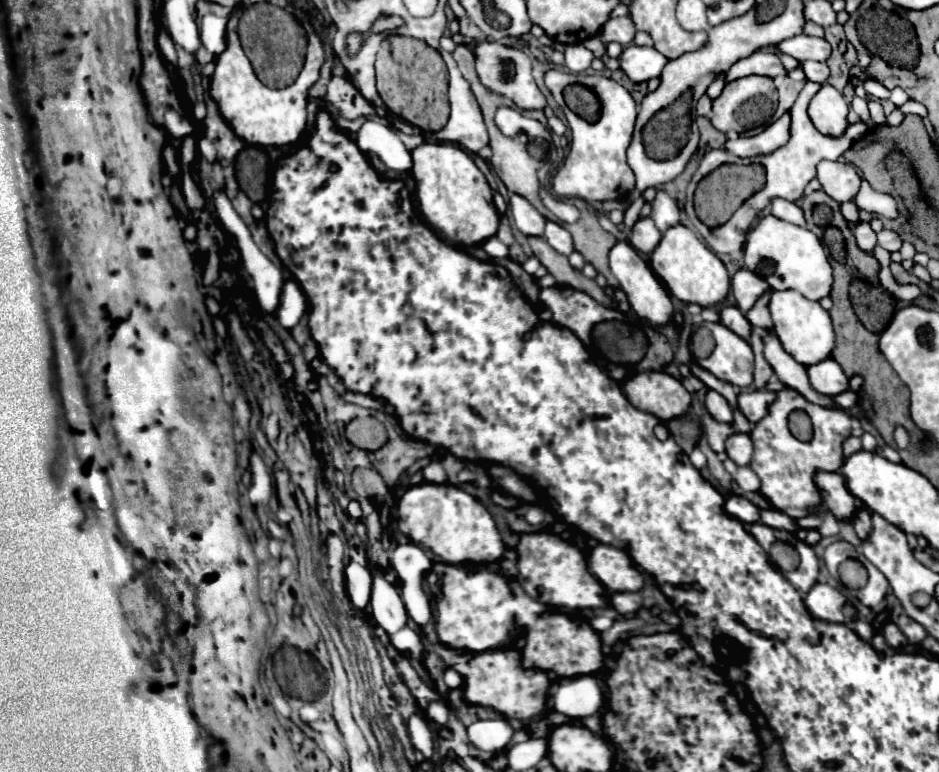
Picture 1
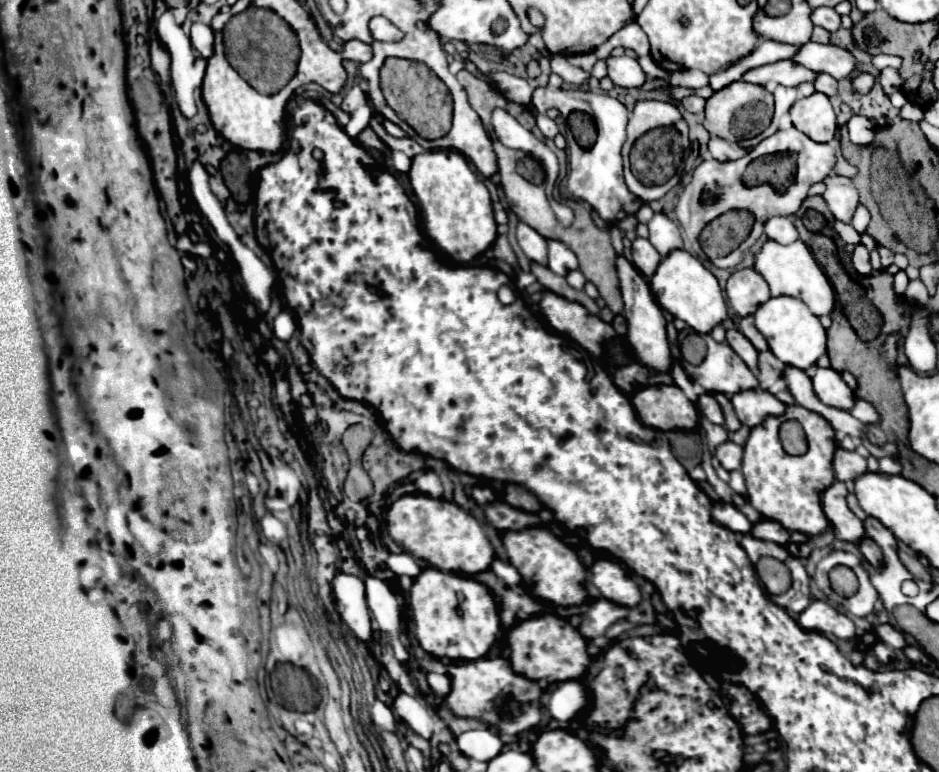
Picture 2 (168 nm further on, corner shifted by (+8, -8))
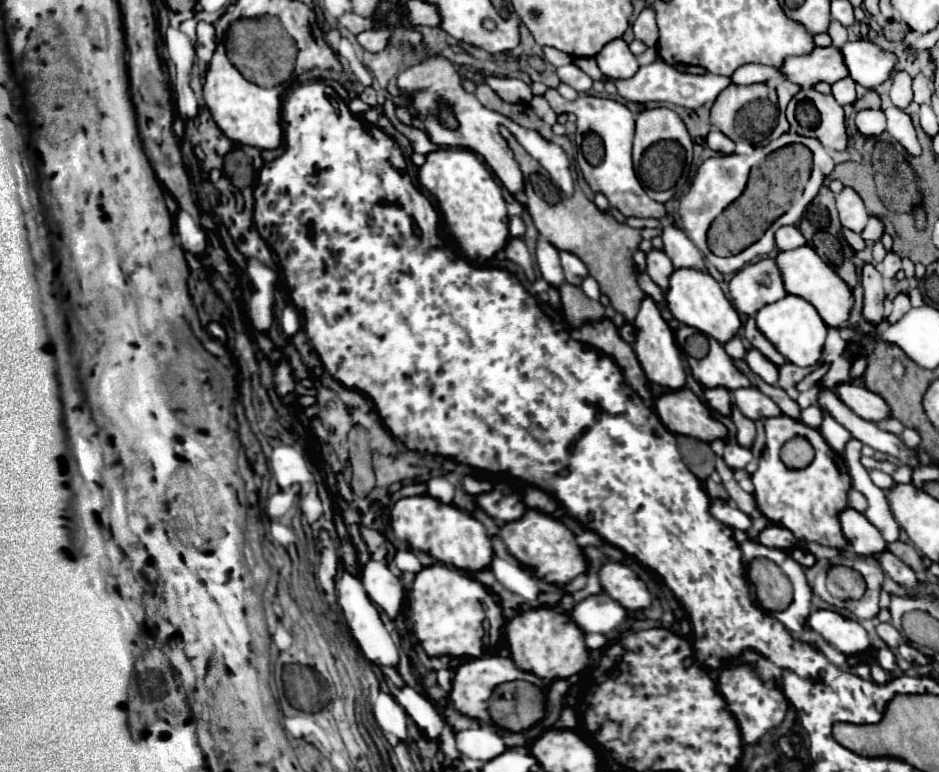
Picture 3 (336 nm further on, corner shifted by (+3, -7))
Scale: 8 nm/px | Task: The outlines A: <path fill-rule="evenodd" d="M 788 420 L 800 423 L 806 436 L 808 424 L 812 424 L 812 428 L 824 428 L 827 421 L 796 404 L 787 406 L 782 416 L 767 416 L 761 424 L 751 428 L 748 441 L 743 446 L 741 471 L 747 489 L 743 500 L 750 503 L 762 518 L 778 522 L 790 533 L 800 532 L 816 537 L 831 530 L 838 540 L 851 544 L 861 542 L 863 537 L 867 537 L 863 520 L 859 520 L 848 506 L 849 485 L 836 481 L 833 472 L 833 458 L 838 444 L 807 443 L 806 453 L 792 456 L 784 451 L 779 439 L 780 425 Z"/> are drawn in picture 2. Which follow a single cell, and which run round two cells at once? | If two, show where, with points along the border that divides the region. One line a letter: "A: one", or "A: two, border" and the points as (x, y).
A: two, border (835, 481), (820, 495), (823, 513), (831, 529)

